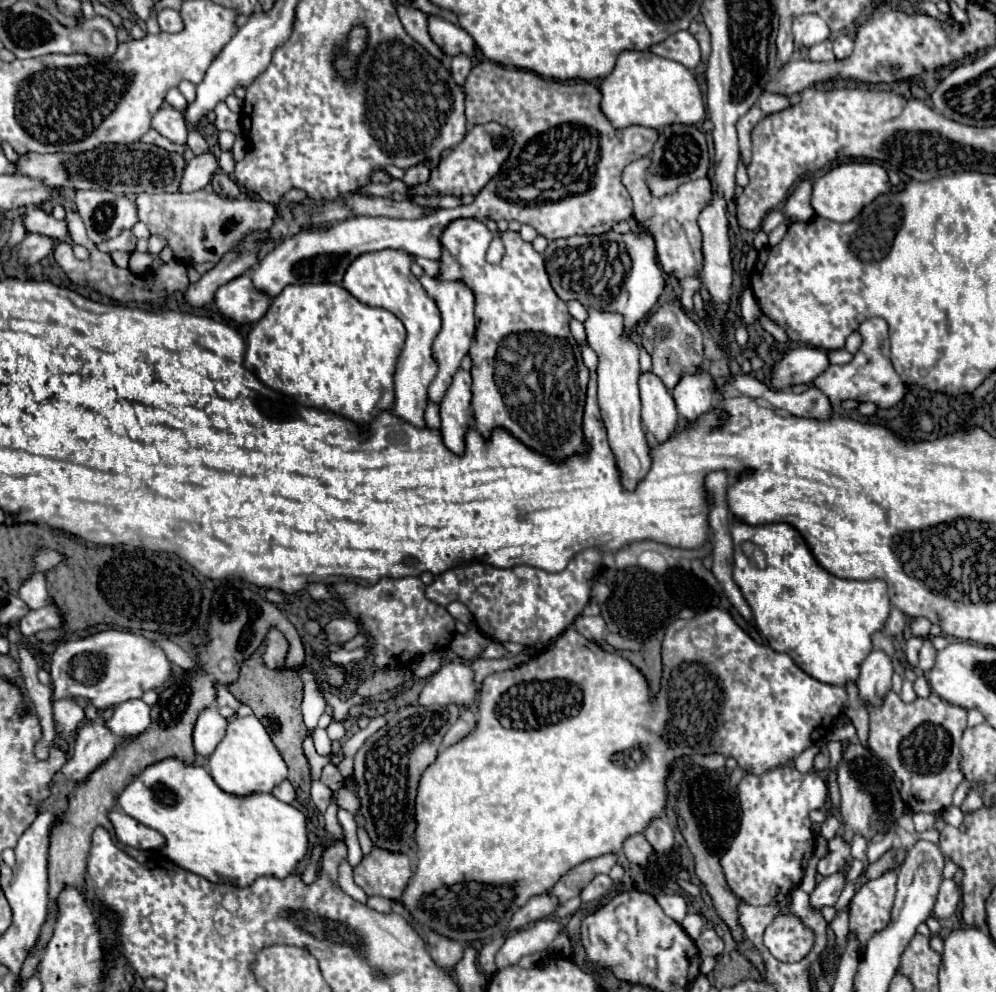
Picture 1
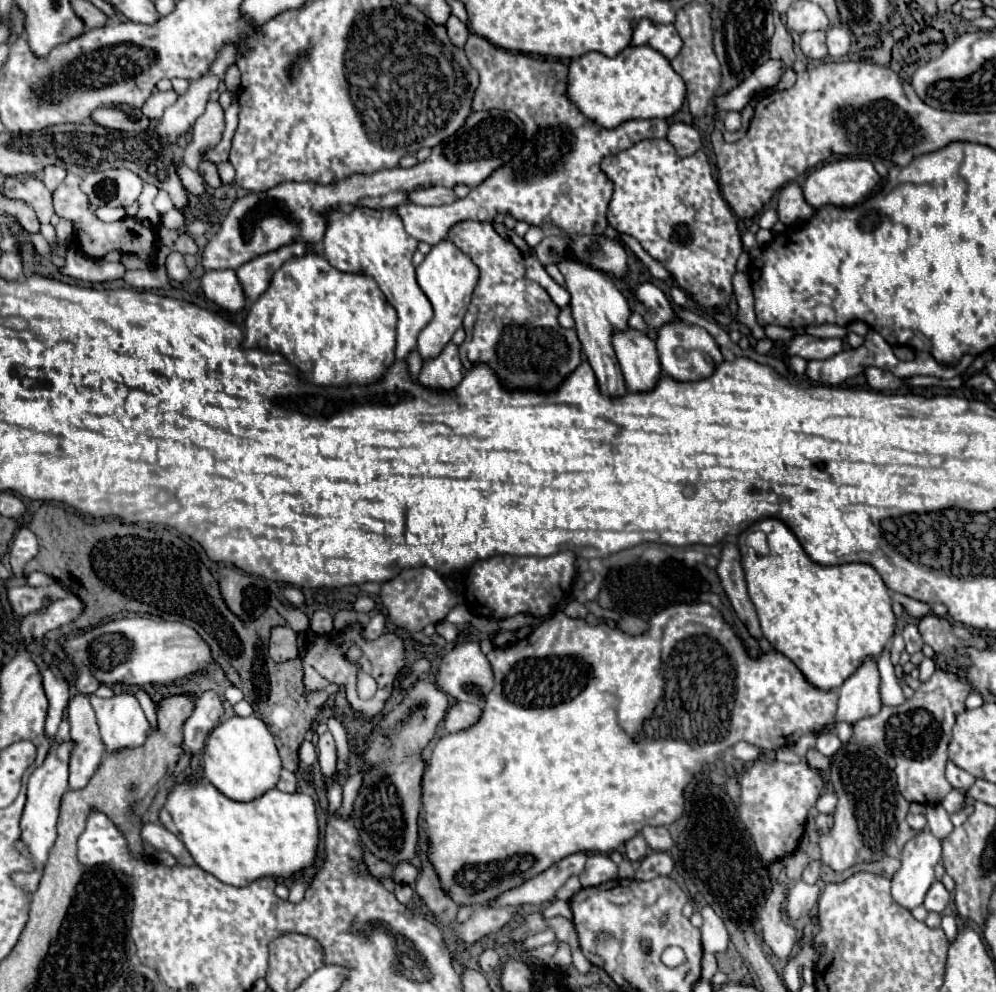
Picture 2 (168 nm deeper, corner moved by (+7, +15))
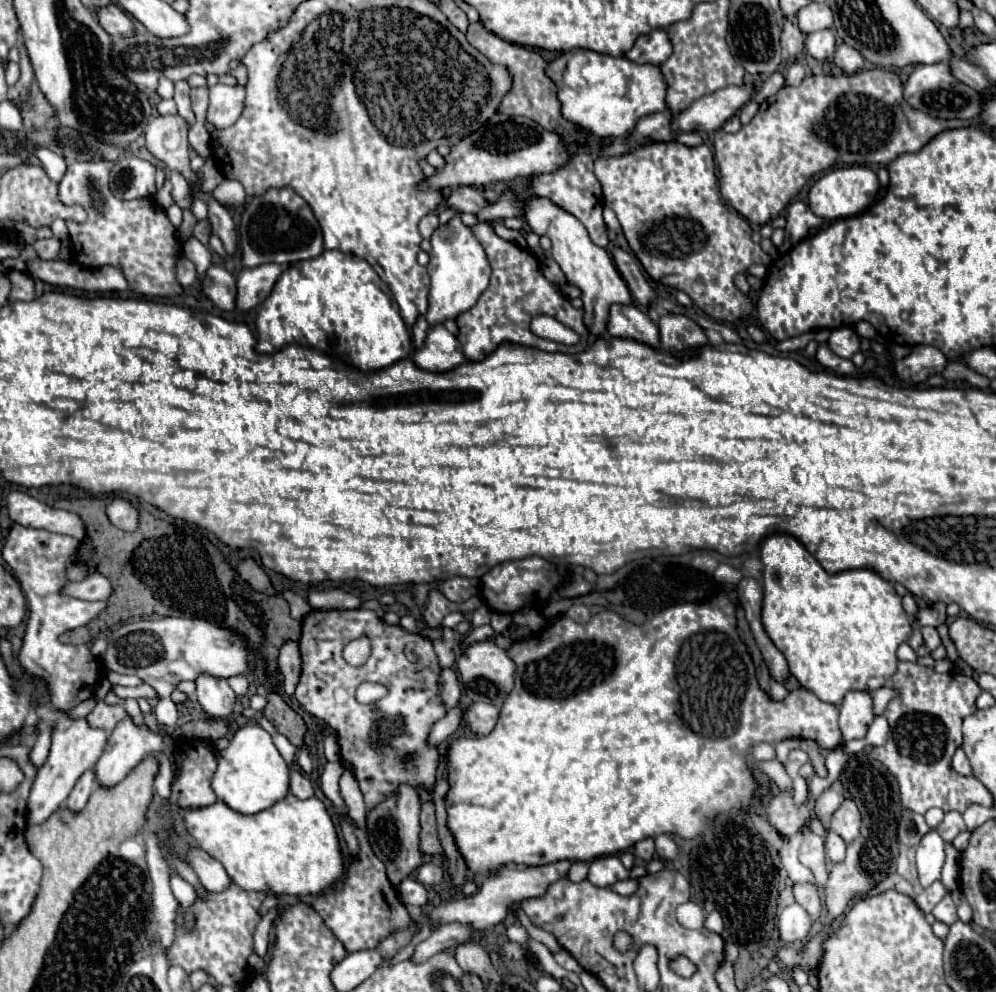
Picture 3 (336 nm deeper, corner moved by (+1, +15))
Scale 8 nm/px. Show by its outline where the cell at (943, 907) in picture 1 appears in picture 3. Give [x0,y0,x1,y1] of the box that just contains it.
[933,895,957,925]

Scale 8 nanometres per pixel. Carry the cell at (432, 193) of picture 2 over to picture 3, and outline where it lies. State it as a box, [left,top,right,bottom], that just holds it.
[445,187,487,213]

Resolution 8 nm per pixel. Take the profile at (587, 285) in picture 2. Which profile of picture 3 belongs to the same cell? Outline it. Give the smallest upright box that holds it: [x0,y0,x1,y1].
[525,199,631,337]

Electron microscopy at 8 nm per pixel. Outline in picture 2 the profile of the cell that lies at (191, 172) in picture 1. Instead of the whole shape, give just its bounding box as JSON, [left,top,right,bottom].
[183,100,225,169]

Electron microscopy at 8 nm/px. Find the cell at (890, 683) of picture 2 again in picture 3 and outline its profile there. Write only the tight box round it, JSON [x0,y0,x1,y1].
[873,685,895,715]

